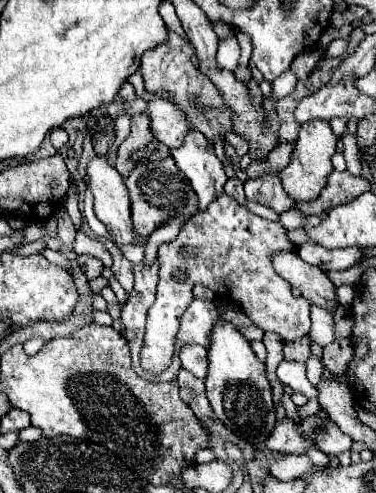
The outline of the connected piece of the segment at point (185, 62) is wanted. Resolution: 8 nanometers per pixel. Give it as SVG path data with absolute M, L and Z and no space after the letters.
M168 32L168 40L166 44L148 50L142 56L142 76L144 76L144 84L146 84L146 92L160 92L166 90L170 92L168 100L172 100L174 104L178 104L182 108L182 112L186 114L186 118L190 120L192 128L200 130L210 142L220 138L222 140L222 132L224 130L232 130L232 122L230 122L230 110L226 110L218 90L214 88L214 84L210 82L208 76L204 76L192 62L190 56L194 54L194 48L180 38L174 32Z

